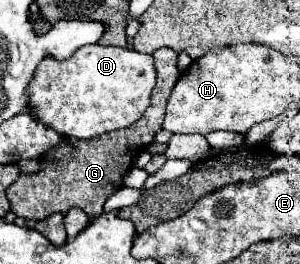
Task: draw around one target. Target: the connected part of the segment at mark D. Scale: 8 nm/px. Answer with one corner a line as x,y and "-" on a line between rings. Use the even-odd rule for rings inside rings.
86,44
70,58
58,62
44,58
26,86
28,112
42,124
62,136
96,138
104,132
134,124
150,104
150,92
156,84
154,58
136,50

